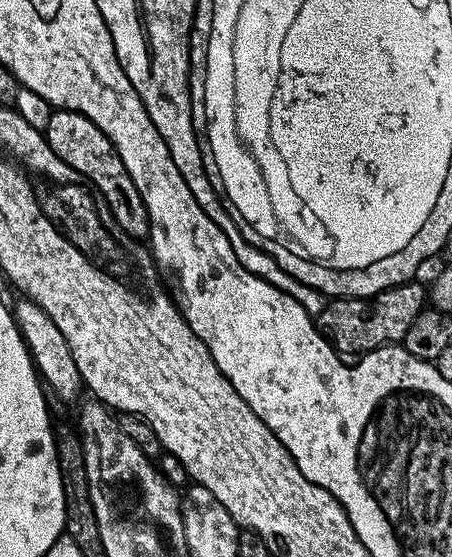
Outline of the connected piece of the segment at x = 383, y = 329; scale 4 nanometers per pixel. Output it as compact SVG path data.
M411 280L388 288L372 298L336 298L327 301L316 316L316 325L339 355L361 356L379 350L382 346L401 343L412 320L424 308L428 290L418 280Z

